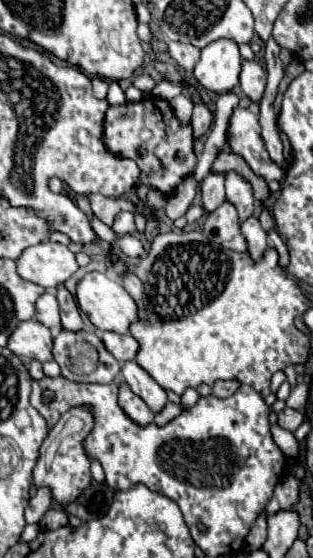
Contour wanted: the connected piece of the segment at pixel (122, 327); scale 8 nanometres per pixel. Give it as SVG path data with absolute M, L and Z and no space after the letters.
M85 273L83 279L79 279L77 283L77 305L83 313L87 313L89 321L101 329L101 331L115 331L115 333L127 333L129 331L129 325L131 321L135 321L137 317L137 305L135 301L131 299L131 295L123 289L123 285L105 275L105 273Z

